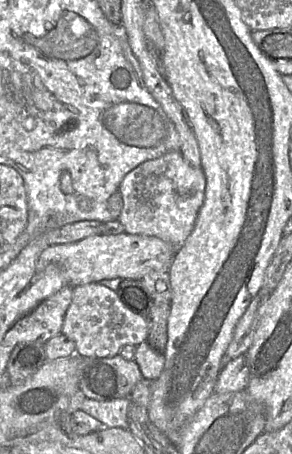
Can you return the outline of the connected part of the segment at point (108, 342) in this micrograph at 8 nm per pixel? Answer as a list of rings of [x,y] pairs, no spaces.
[[[100,282],[76,286],[62,326],[62,334],[76,345],[75,355],[82,357],[113,357],[123,346],[137,346],[147,340],[147,321],[120,300],[116,291]]]

